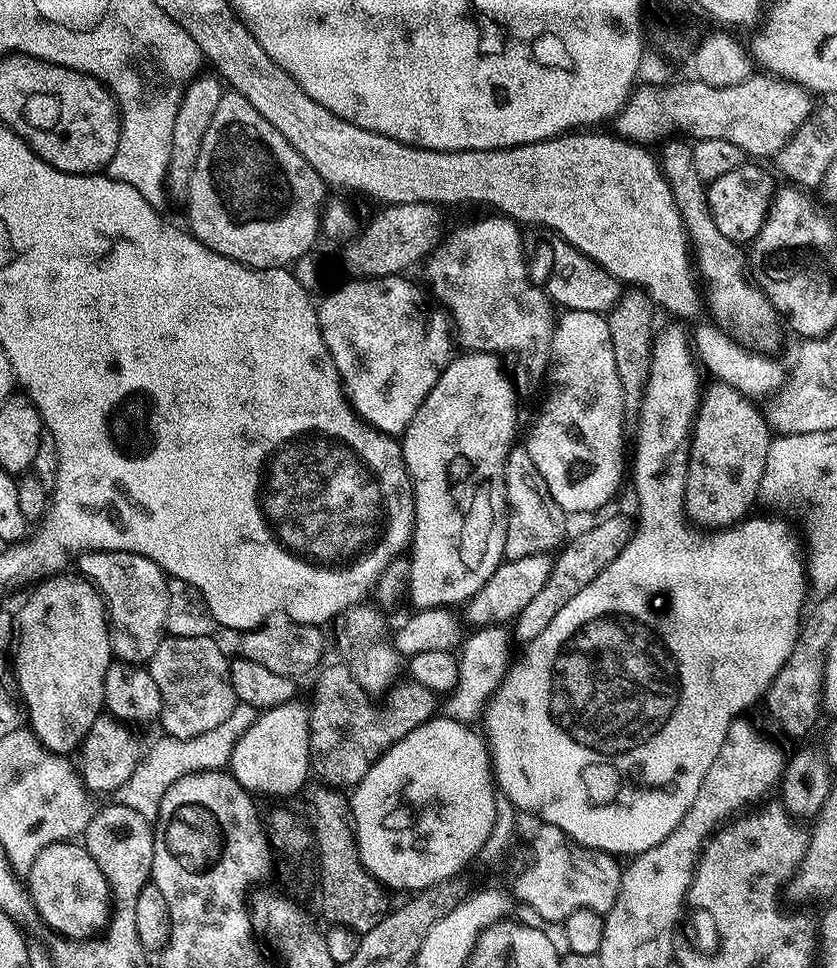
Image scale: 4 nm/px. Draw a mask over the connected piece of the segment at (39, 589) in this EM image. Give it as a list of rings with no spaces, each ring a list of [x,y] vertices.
[[[53,574],[39,581],[39,583],[33,587],[36,589],[29,594],[28,601],[26,601],[20,608],[20,620],[18,616],[18,626],[20,622],[20,641],[16,644],[16,664],[14,660],[14,672],[16,668],[16,680],[20,683],[21,694],[24,695],[24,700],[22,698],[22,704],[26,709],[26,720],[30,725],[31,731],[35,732],[40,741],[51,749],[52,752],[72,754],[83,745],[84,736],[90,730],[90,726],[94,726],[94,722],[105,711],[104,687],[106,686],[106,670],[114,662],[114,657],[112,654],[112,637],[110,635],[108,609],[100,591],[96,589],[95,584],[93,584],[91,580],[79,574],[73,574],[73,576],[60,575],[61,574]]]

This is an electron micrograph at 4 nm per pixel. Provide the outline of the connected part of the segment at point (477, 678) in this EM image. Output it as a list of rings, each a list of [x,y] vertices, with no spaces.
[[[487,625],[475,629],[469,639],[463,641],[458,654],[459,682],[452,692],[447,695],[442,706],[441,715],[447,720],[458,721],[463,724],[472,722],[479,717],[484,705],[491,699],[492,693],[504,679],[510,667],[510,642],[512,638],[505,625]]]

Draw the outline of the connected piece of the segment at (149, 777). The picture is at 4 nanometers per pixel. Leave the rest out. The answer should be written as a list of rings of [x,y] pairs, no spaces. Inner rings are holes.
[[[237,703],[236,709],[216,729],[198,734],[183,740],[167,734],[161,735],[161,740],[156,740],[152,745],[147,745],[146,751],[141,755],[134,774],[120,788],[114,792],[115,799],[122,806],[130,806],[130,810],[138,810],[142,818],[149,822],[155,821],[162,798],[178,778],[190,775],[191,772],[215,772],[224,770],[232,763],[232,751],[234,746],[250,730],[250,726],[256,721],[257,709]]]

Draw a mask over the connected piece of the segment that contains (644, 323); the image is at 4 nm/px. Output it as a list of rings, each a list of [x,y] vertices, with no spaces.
[[[630,286],[621,293],[615,306],[606,316],[610,326],[611,345],[614,347],[614,362],[615,366],[618,367],[619,381],[622,382],[624,406],[630,412],[639,409],[644,384],[648,379],[654,311],[656,311],[656,305],[649,298],[648,292],[643,288]]]

